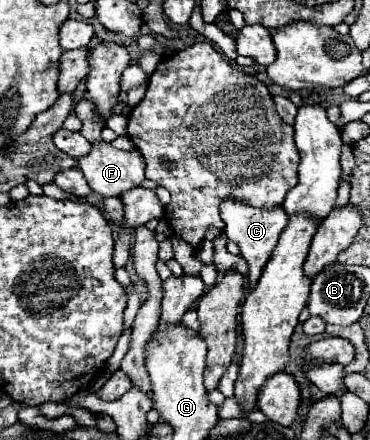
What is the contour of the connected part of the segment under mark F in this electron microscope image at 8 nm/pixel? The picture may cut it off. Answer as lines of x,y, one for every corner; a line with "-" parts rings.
104,140
94,144
86,156
78,158
78,168
88,186
104,198
120,196
144,180
142,154
116,150

